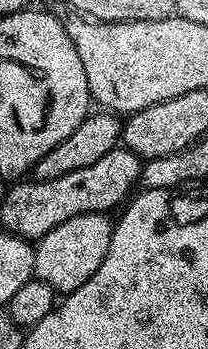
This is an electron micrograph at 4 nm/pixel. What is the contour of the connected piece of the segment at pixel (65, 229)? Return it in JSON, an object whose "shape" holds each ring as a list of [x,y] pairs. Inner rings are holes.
{"shape":[[[106,213],[82,214],[73,216],[73,220],[65,220],[65,224],[57,224],[53,232],[34,243],[35,273],[34,277],[40,282],[49,284],[56,295],[72,294],[97,268],[101,268],[101,260],[105,260],[105,252],[109,252],[112,219]]]}

